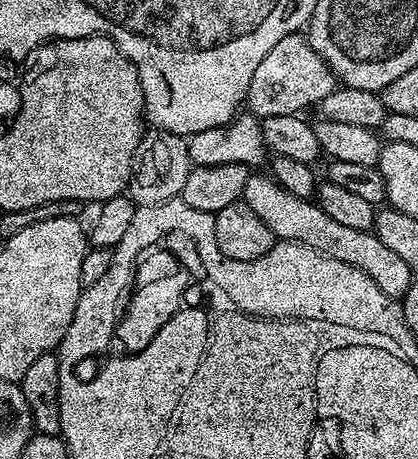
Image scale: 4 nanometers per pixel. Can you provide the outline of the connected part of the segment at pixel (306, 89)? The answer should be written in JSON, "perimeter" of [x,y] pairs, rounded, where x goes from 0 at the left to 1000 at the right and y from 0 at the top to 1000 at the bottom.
{"perimeter":[[[725,74],[687,76],[627,124],[608,168],[598,168],[598,194],[589,218],[596,244],[622,255],[675,255],[677,251],[718,251],[734,233],[754,235],[789,203],[804,196],[809,174],[797,163],[780,133],[751,115],[751,107]]]}

